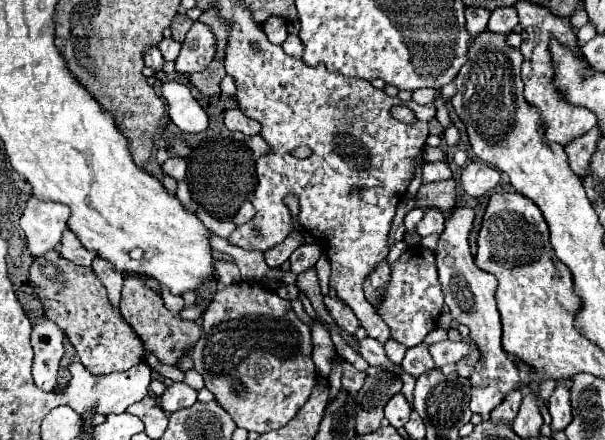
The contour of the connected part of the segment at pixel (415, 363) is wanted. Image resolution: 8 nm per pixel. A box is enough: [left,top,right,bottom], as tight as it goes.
[402,342,434,378]

